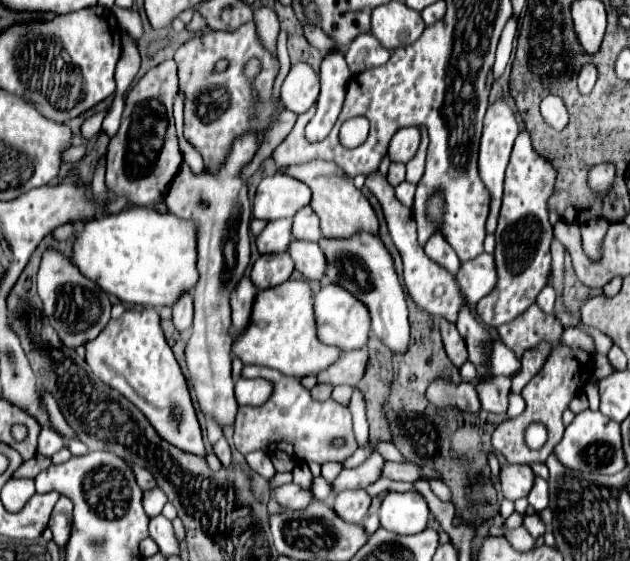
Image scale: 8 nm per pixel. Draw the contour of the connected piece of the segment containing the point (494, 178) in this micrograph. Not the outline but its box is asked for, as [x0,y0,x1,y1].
[478,101,520,233]

